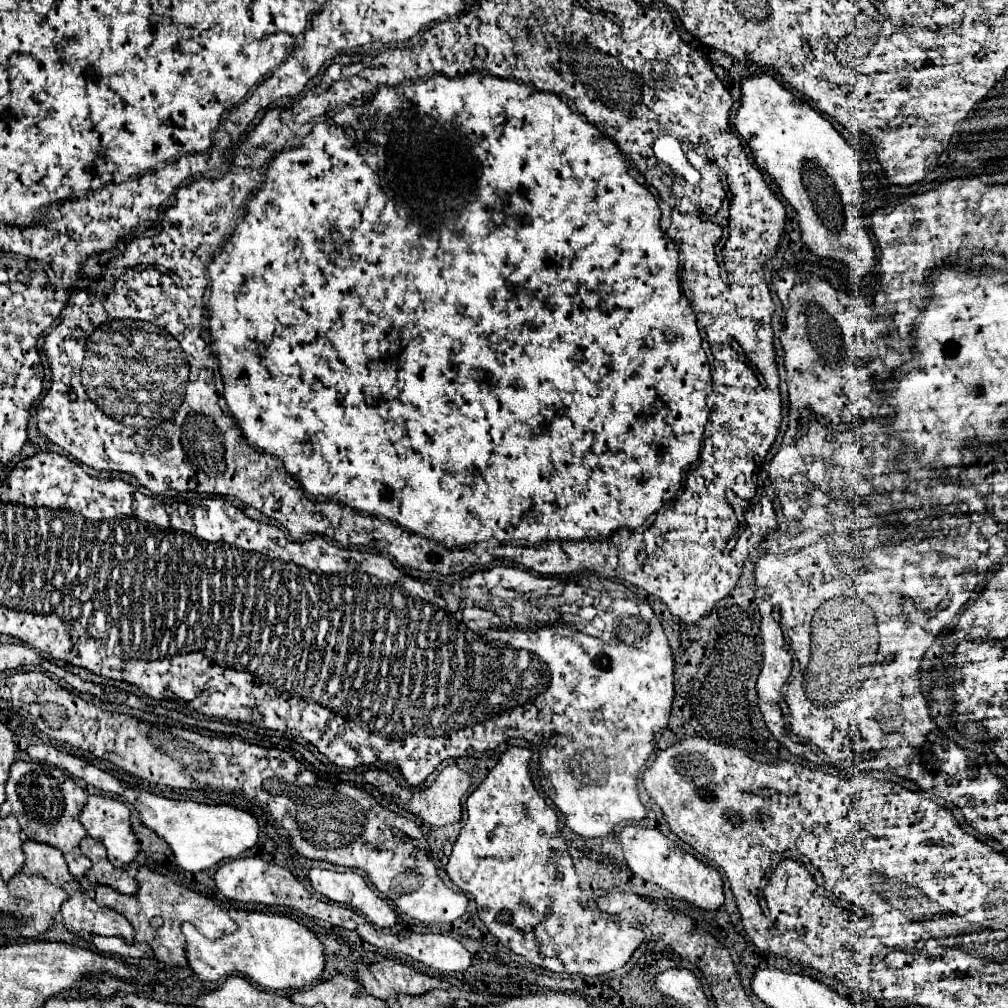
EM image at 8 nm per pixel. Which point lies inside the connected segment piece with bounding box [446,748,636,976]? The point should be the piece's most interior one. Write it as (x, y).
(511, 843)

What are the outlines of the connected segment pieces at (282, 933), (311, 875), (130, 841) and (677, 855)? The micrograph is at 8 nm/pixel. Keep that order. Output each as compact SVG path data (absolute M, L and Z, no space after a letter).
M234 910L238 930L218 940L208 940L192 924L184 924L186 958L202 982L216 982L224 976L242 976L268 990L302 990L318 982L324 972L324 946L306 926L284 914L238 912Z
M312 868L308 872L308 880L318 894L328 898L330 902L360 910L378 928L390 928L396 924L394 910L374 890L370 890L364 878L356 872Z
M90 796L88 804L84 806L84 810L80 814L80 822L84 824L88 836L100 840L106 846L108 860L116 868L124 868L126 864L130 864L136 858L140 846L138 846L136 836L130 826L130 810L122 802L112 800L112 798L104 798L104 796Z
M628 824L622 834L622 848L624 848L624 862L626 866L646 882L654 882L660 888L672 892L674 896L702 908L708 912L716 912L724 904L724 892L722 892L722 878L716 868L702 864L692 854L684 852L676 842L672 842L668 836L664 836L660 830L642 828L636 824Z

